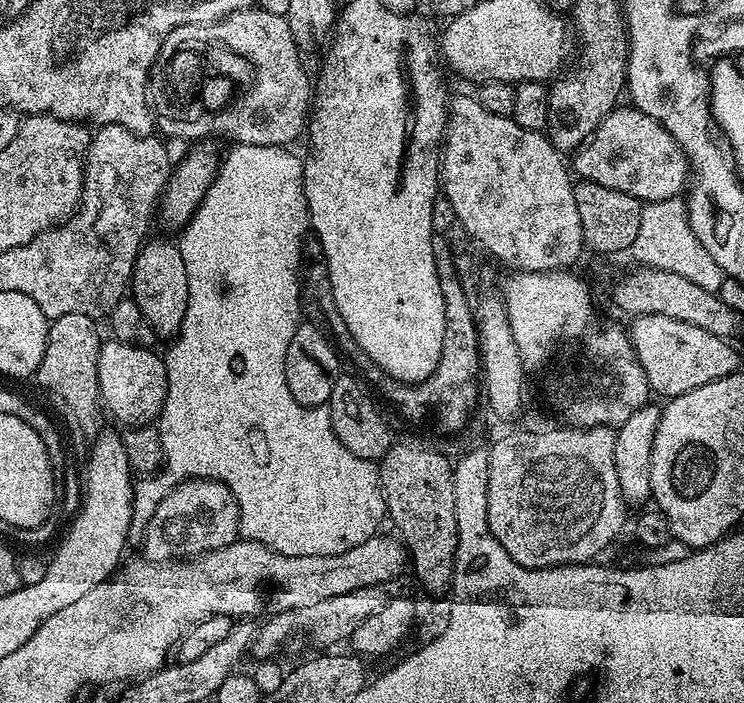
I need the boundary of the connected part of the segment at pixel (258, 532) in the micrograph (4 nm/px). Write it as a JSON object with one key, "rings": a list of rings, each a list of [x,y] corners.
{"rings":[[[238,144],[229,147],[229,152],[223,153],[220,161],[220,169],[216,172],[214,182],[210,186],[210,190],[206,190],[206,198],[202,198],[202,202],[198,206],[198,210],[192,215],[192,219],[184,225],[179,233],[178,247],[182,254],[182,262],[186,262],[186,274],[188,275],[188,305],[186,306],[186,318],[182,318],[182,326],[180,333],[171,341],[172,344],[166,351],[164,356],[164,365],[166,366],[166,374],[168,375],[168,393],[166,394],[166,402],[160,411],[160,419],[158,421],[161,429],[167,428],[188,428],[188,472],[187,475],[192,478],[203,478],[206,480],[221,480],[226,487],[234,494],[234,498],[238,502],[238,510],[240,511],[240,536],[245,540],[253,540],[259,544],[264,544],[267,548],[273,548],[276,552],[281,552],[287,556],[329,556],[330,554],[338,554],[350,550],[354,546],[358,546],[362,542],[366,542],[366,538],[377,535],[380,523],[385,523],[386,509],[384,506],[384,495],[380,489],[380,473],[377,465],[371,460],[363,460],[354,454],[350,454],[350,450],[346,450],[346,446],[342,446],[342,442],[338,442],[338,438],[332,429],[330,422],[330,414],[327,407],[304,408],[294,398],[294,394],[290,394],[290,386],[286,386],[286,346],[290,346],[290,338],[294,338],[294,330],[302,323],[300,316],[300,276],[296,271],[300,268],[300,247],[304,244],[304,235],[309,235],[310,225],[308,222],[308,207],[306,206],[306,194],[304,193],[304,165],[301,157],[295,156],[294,153],[288,152],[287,147],[281,146],[250,146],[249,144]]]}

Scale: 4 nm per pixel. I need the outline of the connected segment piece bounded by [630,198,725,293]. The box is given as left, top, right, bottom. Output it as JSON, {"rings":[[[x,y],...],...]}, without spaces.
{"rings":[[[683,199],[649,200],[642,210],[642,223],[634,237],[630,256],[636,259],[637,265],[645,268],[670,270],[670,274],[679,274],[690,282],[702,286],[702,290],[717,293],[725,278],[722,266],[714,262],[710,250],[698,240],[698,234],[690,226],[688,207]]]}

